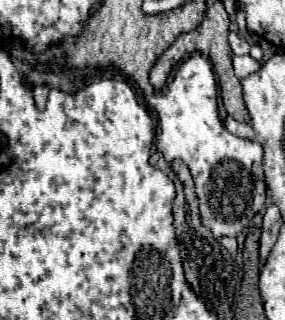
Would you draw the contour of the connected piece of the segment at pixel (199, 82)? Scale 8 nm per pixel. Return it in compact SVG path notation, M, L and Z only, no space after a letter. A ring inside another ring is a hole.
M195 53L177 67L175 77L165 89L155 91L153 95L147 97L147 105L153 107L159 117L159 133L155 137L157 151L165 155L167 163L171 163L173 159L181 159L193 175L203 225L211 229L215 237L223 237L223 235L237 237L251 223L253 215L265 205L267 187L265 187L265 175L263 175L263 149L257 141L241 139L237 135L231 135L225 129L217 113L215 87L217 83L215 83L215 75L213 75L213 67L209 59Z

